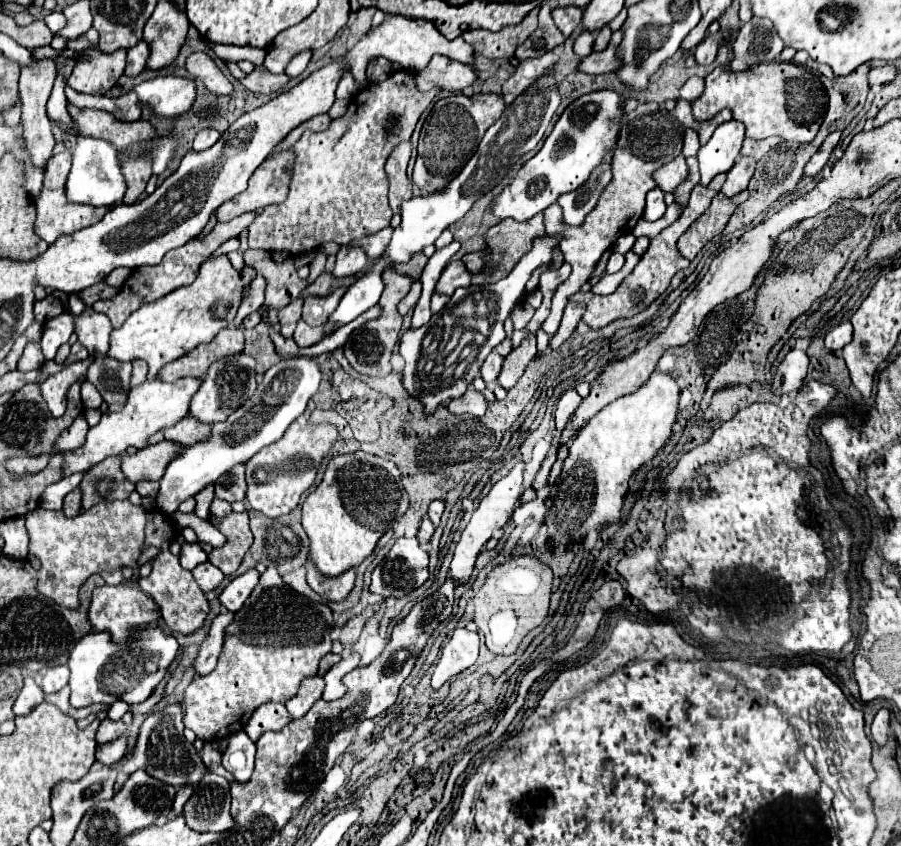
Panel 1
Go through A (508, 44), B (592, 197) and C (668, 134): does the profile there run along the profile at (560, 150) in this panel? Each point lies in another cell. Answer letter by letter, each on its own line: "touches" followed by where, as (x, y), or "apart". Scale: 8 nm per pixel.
A: apart
B: touches (584, 181)
C: touches (620, 124)

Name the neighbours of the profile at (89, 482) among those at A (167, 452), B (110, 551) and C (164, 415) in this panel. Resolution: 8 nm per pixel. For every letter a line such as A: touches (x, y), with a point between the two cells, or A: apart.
A: touches (124, 473)
B: touches (104, 501)
C: touches (101, 461)

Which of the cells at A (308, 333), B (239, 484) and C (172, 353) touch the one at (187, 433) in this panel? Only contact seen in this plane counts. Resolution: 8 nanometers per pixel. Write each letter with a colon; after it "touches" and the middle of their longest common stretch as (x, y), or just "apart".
A: apart
B: apart
C: apart

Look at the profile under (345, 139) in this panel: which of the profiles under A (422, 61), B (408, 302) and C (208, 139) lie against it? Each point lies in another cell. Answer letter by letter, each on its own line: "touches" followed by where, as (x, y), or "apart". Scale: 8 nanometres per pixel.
A: touches (408, 70)
B: apart
C: apart

